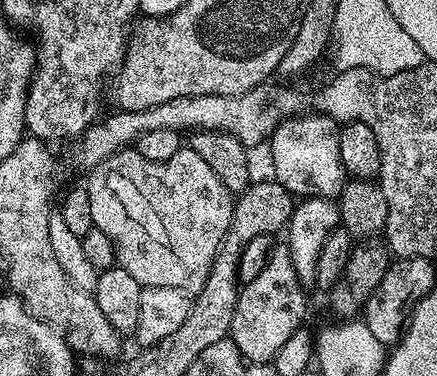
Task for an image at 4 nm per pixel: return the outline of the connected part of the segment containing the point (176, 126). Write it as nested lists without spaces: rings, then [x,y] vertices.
[[[266,87],[254,88],[240,96],[218,96],[205,94],[204,96],[182,96],[173,98],[169,102],[161,102],[161,106],[153,106],[149,110],[133,110],[124,112],[115,110],[112,116],[104,115],[102,119],[86,128],[82,136],[74,141],[75,160],[84,170],[90,170],[102,160],[108,160],[114,152],[121,152],[134,145],[141,134],[148,130],[173,130],[184,133],[186,130],[217,130],[233,134],[242,144],[254,146],[266,141],[275,133],[279,121],[300,111],[299,104],[293,97],[287,96],[278,100],[266,92]]]

